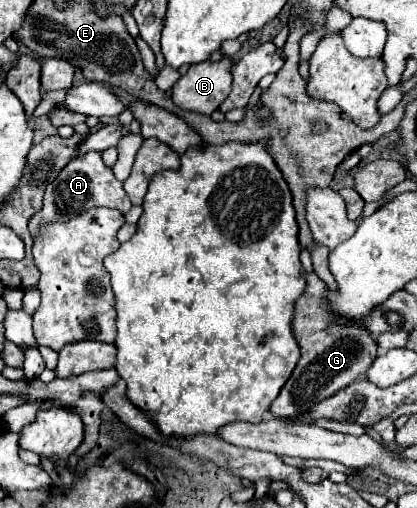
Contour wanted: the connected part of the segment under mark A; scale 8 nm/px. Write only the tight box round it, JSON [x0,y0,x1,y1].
[29,152,131,240]

